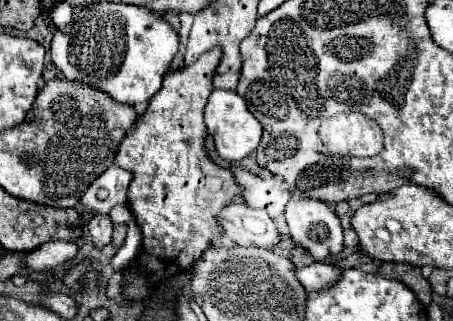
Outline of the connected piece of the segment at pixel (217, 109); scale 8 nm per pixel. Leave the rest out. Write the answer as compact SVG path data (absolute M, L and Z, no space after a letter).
M212 90L206 110L204 110L204 116L206 116L208 132L214 136L216 152L220 158L224 158L228 162L240 162L242 158L246 158L250 152L254 152L258 148L260 138L262 138L262 126L250 114L246 102L236 92Z

